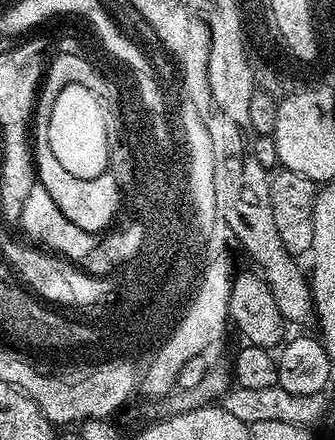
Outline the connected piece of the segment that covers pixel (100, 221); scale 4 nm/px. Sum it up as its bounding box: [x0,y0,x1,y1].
[30,58,120,234]

